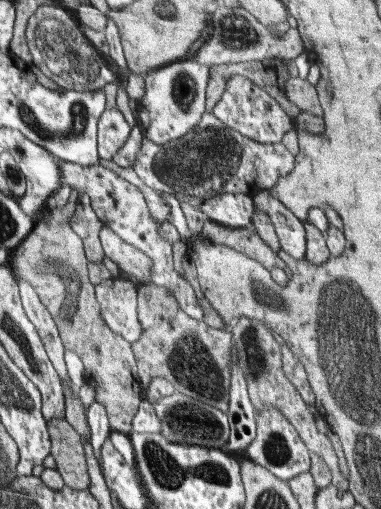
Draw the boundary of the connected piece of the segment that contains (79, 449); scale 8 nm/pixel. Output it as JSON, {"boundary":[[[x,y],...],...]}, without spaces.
{"boundary":[[[65,419],[47,423],[51,440],[51,454],[65,485],[72,489],[87,489],[90,478],[86,455],[79,433]]]}

